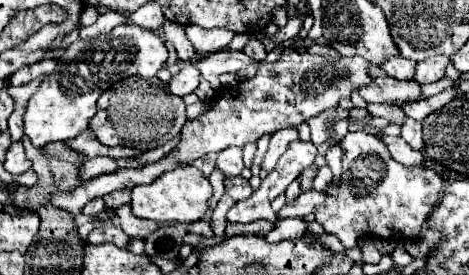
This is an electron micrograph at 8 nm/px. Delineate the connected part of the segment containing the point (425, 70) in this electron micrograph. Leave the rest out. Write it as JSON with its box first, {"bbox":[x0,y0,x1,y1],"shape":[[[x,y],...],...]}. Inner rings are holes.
{"bbox":[414,56,450,84],"shape":[[[430,56],[422,62],[416,64],[416,76],[414,80],[420,84],[428,84],[428,82],[436,82],[444,76],[446,64],[450,62],[450,56]]]}

